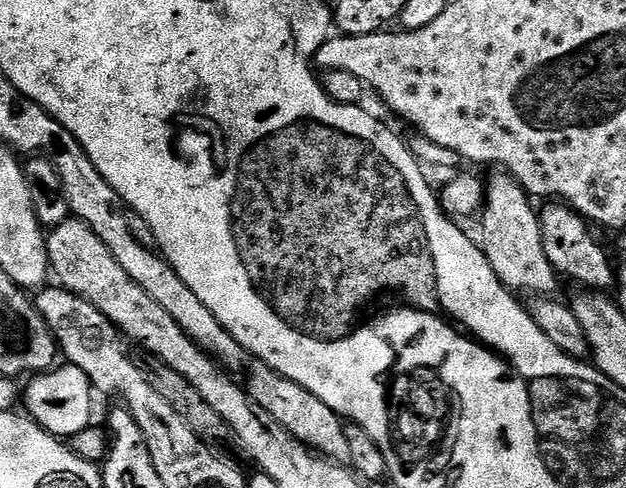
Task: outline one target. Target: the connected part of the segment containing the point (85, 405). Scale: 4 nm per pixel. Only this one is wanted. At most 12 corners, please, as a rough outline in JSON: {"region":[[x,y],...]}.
{"region":[[62,364],[24,386],[25,413],[69,440],[91,426],[96,394]]}

